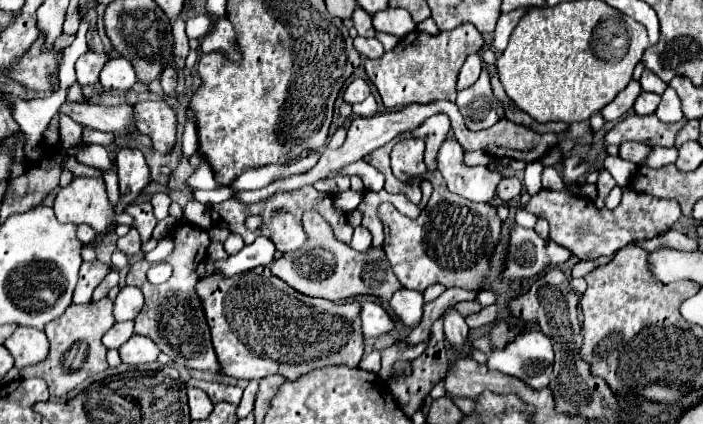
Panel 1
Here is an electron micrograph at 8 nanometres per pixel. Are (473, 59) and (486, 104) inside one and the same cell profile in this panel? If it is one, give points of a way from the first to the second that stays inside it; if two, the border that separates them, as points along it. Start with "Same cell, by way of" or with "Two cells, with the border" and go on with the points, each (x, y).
Two cells, with the border (457, 91), (465, 90), (472, 86), (472, 84), (475, 84), (484, 66)

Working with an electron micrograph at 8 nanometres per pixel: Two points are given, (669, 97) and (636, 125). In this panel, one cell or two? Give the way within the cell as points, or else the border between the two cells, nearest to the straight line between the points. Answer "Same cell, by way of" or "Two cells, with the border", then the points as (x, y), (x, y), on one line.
Two cells, with the border (656, 113), (656, 116), (662, 122), (668, 124), (681, 122), (683, 119), (685, 119)

